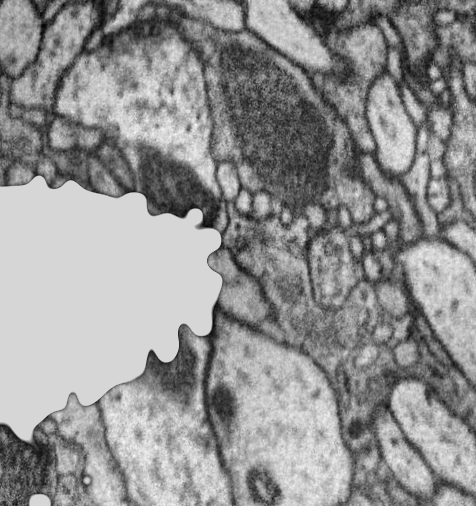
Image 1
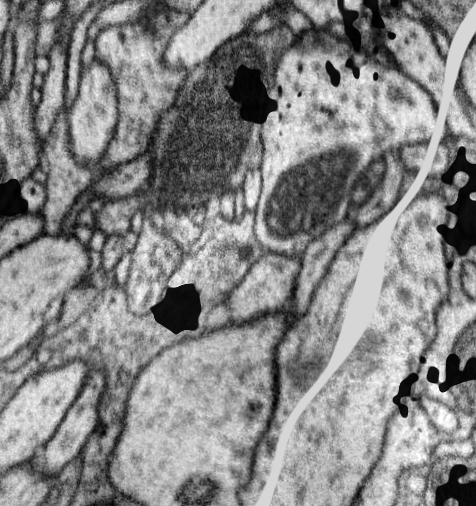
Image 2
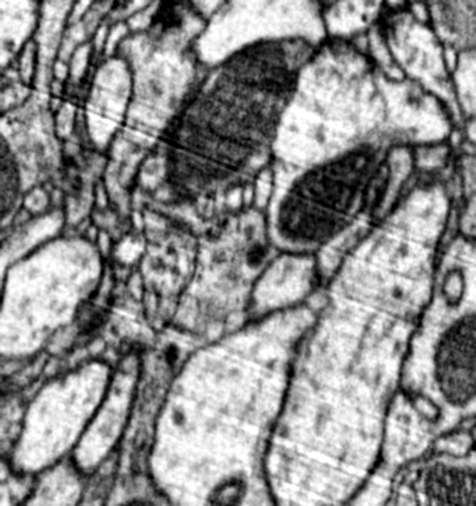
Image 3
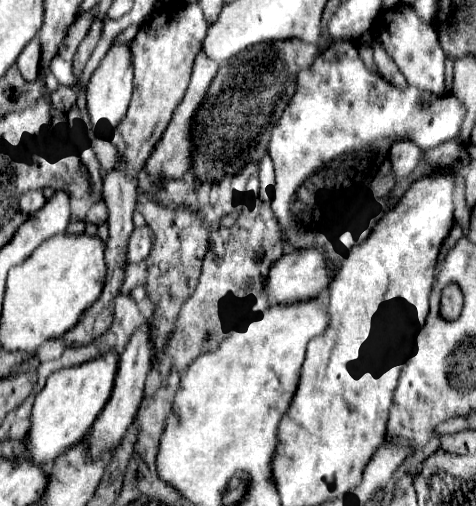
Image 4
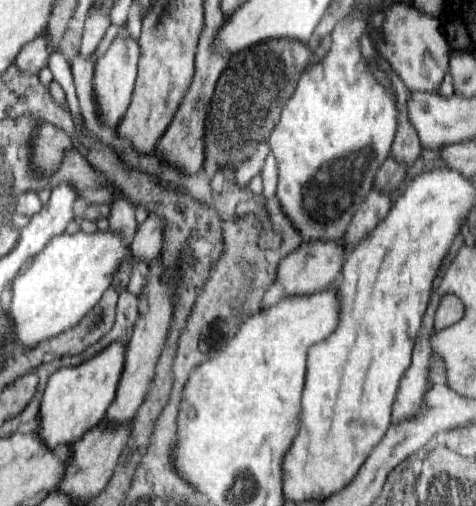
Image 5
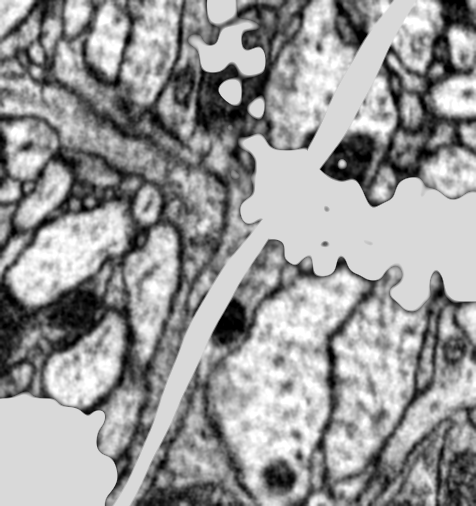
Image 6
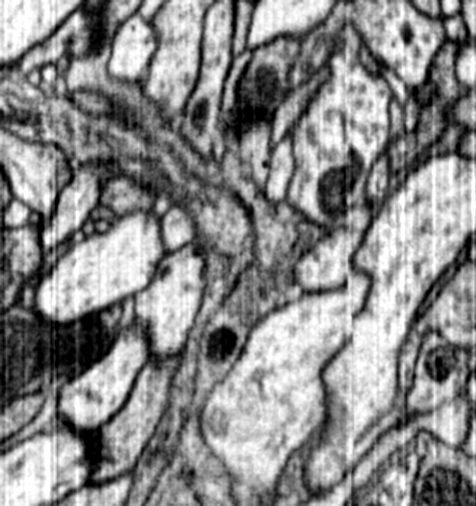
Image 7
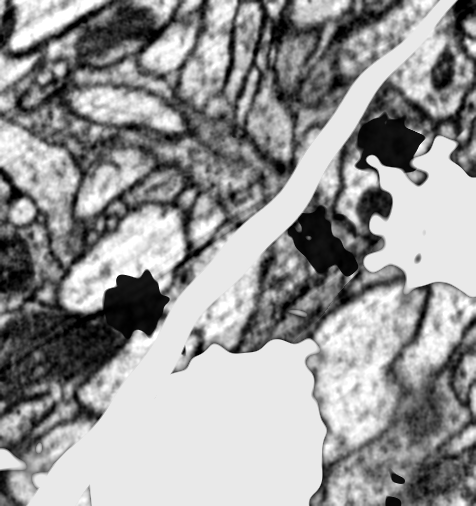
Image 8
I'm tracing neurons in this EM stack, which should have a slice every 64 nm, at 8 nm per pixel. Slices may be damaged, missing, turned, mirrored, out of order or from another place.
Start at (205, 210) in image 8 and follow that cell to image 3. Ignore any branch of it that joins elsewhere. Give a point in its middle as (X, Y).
(131, 249)

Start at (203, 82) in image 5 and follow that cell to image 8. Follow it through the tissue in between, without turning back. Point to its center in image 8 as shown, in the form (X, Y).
(249, 25)

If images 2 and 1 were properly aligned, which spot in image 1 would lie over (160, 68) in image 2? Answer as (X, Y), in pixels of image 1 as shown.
(323, 64)

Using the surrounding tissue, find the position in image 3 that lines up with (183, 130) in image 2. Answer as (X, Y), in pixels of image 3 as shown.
(186, 131)

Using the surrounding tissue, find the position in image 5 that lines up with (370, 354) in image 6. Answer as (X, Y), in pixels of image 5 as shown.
(353, 372)

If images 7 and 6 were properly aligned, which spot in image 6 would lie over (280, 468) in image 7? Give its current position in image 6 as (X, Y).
(309, 448)

